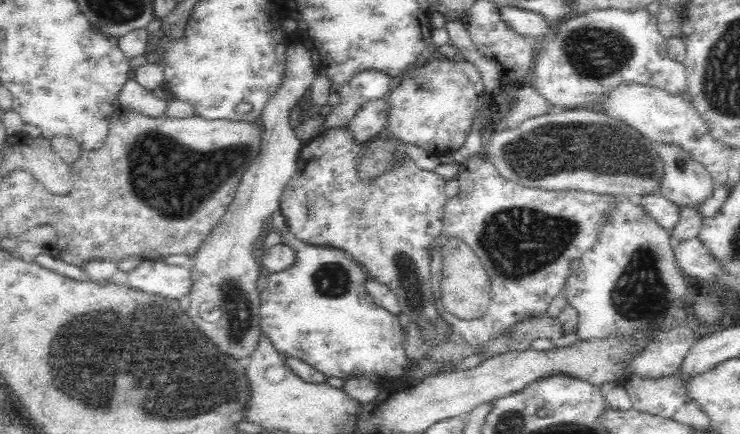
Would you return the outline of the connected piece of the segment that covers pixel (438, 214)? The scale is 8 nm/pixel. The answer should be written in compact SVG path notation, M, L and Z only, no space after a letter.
M328 130L320 138L312 140L302 148L298 160L298 172L284 188L280 212L286 218L288 230L302 242L336 248L348 254L352 260L360 262L370 280L380 282L386 290L398 296L402 312L410 318L410 324L416 328L416 340L426 348L450 346L454 342L454 326L448 322L436 306L436 296L432 288L432 270L430 270L430 240L444 230L442 208L448 202L446 198L446 180L434 172L418 168L412 160L408 164L388 172L388 176L376 182L358 182L354 174L354 164L358 160L358 144L346 130Z

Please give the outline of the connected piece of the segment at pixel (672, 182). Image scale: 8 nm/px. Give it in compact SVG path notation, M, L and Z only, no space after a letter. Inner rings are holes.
M658 144L656 150L666 168L664 192L660 192L660 196L670 198L678 206L712 198L716 182L710 178L704 164L684 152L678 144Z

